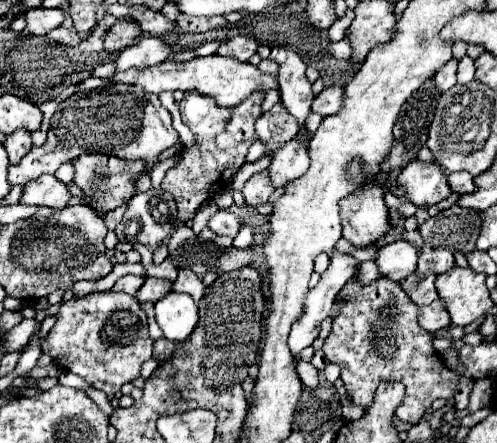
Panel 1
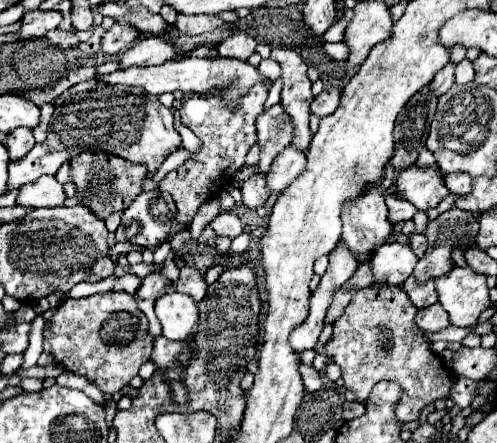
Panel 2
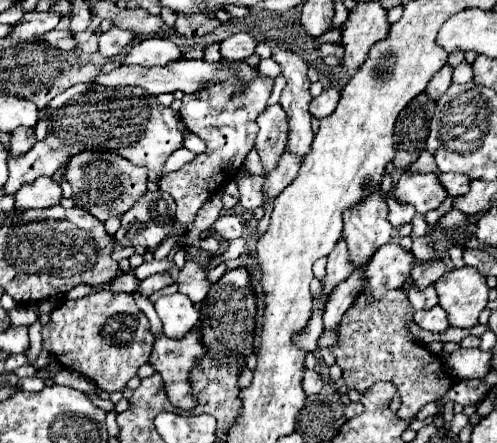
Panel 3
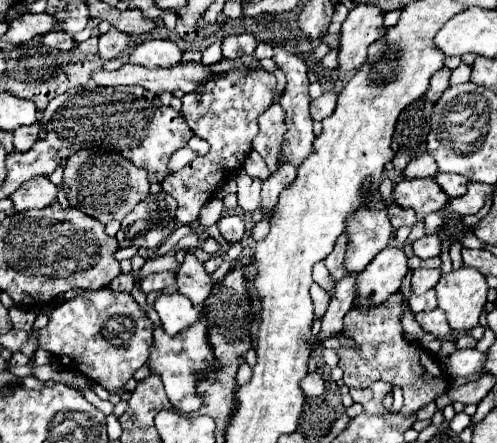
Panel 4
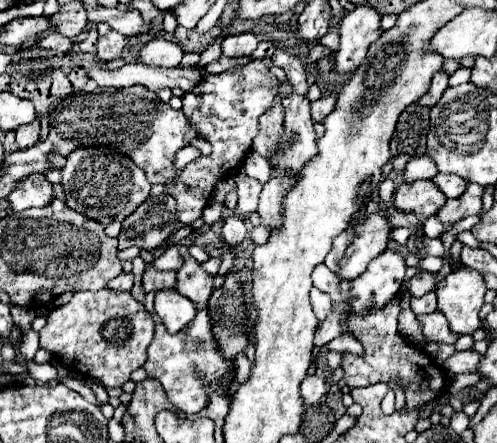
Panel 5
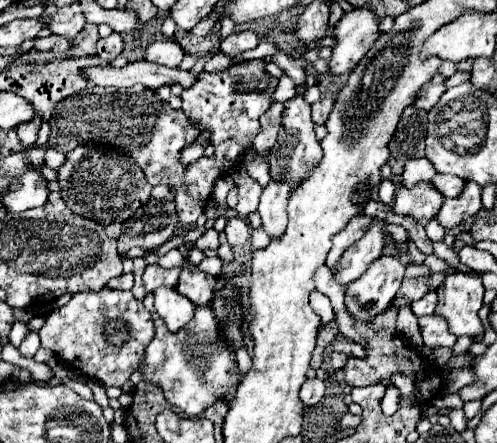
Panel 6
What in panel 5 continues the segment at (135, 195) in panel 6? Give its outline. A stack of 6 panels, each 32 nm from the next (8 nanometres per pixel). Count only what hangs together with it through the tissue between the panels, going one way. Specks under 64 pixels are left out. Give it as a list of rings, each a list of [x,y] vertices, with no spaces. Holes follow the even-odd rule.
[[[78,148],[68,156],[66,166],[62,168],[62,186],[66,194],[66,202],[72,210],[82,212],[84,216],[108,224],[112,220],[122,222],[128,214],[136,210],[138,204],[142,204],[150,196],[150,182],[144,176],[144,170],[140,170],[128,156],[120,154],[94,154],[92,150]]]

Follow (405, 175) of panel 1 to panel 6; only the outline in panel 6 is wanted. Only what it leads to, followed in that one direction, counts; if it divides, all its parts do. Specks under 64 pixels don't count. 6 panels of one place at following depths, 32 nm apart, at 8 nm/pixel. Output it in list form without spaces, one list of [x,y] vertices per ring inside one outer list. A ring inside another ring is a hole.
[[[418,182],[414,188],[400,186],[394,196],[394,212],[414,216],[420,224],[434,218],[444,202],[444,196],[432,188],[432,182]]]

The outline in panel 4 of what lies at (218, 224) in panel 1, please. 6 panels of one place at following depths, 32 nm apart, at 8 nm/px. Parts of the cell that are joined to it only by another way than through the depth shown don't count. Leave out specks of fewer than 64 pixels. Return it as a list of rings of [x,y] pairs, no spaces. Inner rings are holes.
[[[236,214],[222,216],[222,218],[216,222],[216,226],[218,226],[218,230],[220,230],[220,234],[224,236],[226,242],[236,242],[236,240],[240,240],[240,238],[244,236],[244,232],[246,232],[244,220],[242,220],[240,216],[236,216]]]

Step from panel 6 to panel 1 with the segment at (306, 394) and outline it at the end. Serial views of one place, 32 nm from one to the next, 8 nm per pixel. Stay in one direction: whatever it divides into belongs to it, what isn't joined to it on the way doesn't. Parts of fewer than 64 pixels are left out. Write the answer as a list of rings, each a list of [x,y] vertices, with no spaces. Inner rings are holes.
[[[298,360],[296,372],[298,372],[298,376],[300,376],[302,384],[304,384],[304,386],[308,386],[308,388],[314,388],[314,386],[320,382],[320,372],[318,372],[310,362]]]

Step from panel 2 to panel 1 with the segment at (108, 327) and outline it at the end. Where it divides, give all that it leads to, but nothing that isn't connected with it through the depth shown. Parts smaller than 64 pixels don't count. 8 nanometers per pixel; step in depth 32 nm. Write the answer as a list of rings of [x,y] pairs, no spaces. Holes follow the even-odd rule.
[[[108,290],[108,292],[94,292],[88,298],[64,302],[58,310],[58,320],[56,320],[54,328],[48,332],[48,336],[42,344],[42,352],[52,356],[54,364],[60,366],[62,370],[68,370],[68,372],[80,376],[86,384],[112,396],[112,394],[120,392],[122,384],[132,382],[134,378],[140,376],[142,364],[152,358],[152,344],[154,342],[148,336],[148,318],[146,318],[146,312],[142,310],[140,302],[134,296]]]

